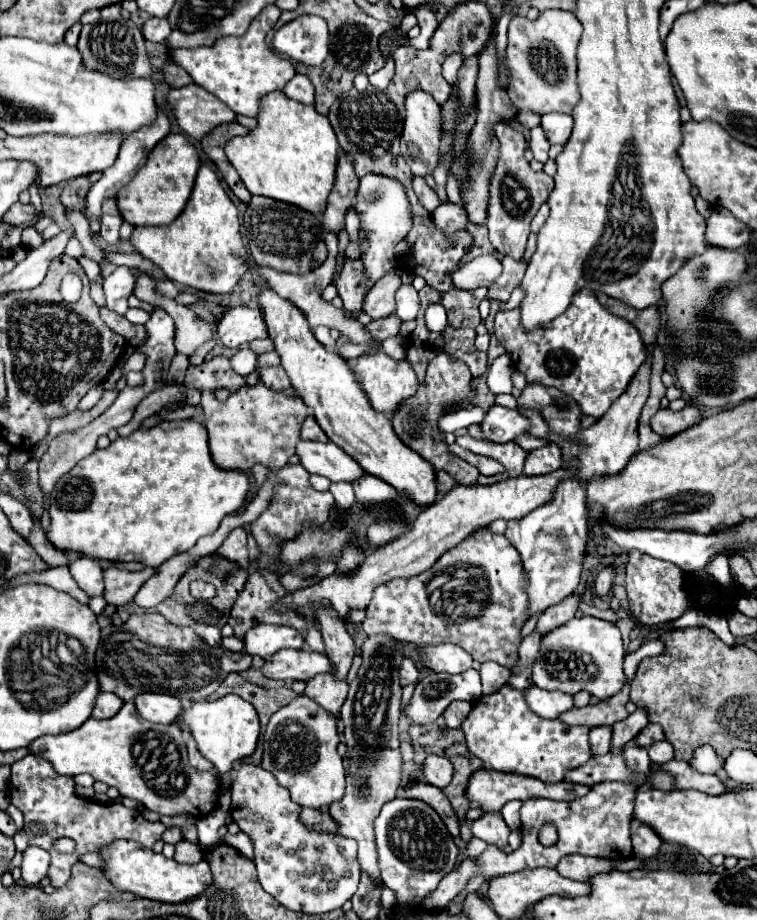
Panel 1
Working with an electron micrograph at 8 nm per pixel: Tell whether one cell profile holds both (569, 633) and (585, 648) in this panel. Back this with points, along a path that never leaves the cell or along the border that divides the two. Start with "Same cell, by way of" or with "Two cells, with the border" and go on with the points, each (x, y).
Same cell, by way of (582, 636)

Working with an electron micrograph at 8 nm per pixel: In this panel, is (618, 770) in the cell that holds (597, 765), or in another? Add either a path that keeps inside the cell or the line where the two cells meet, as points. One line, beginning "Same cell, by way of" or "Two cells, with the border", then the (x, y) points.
Same cell, by way of (607, 769)

